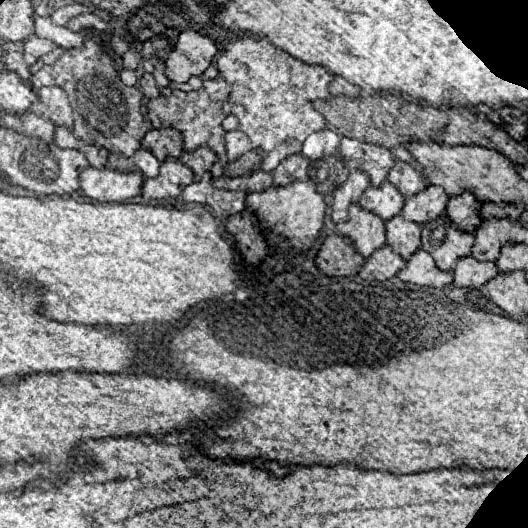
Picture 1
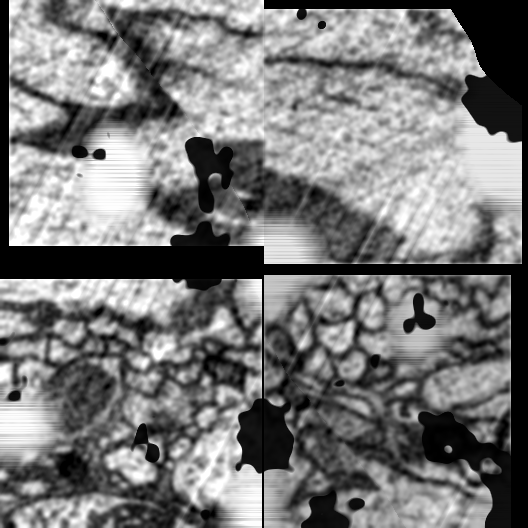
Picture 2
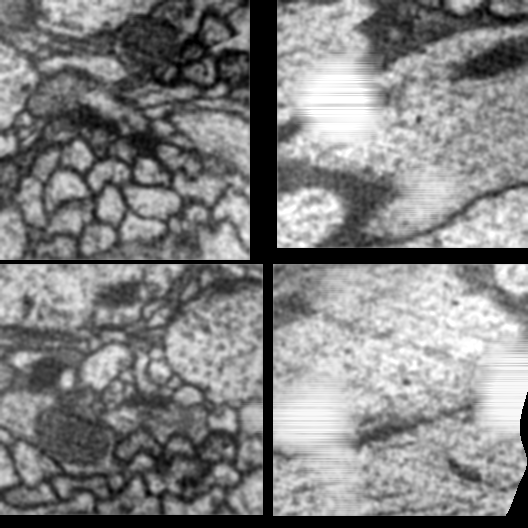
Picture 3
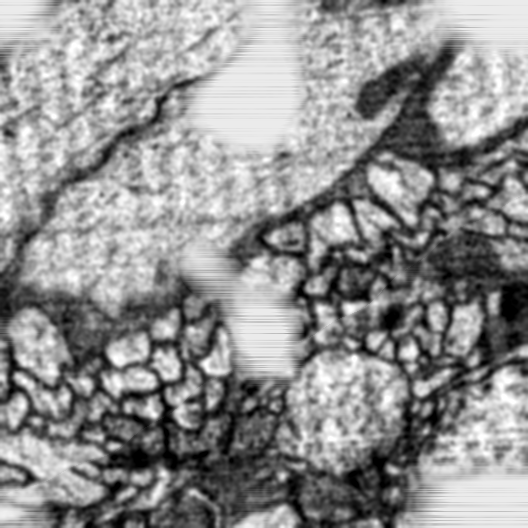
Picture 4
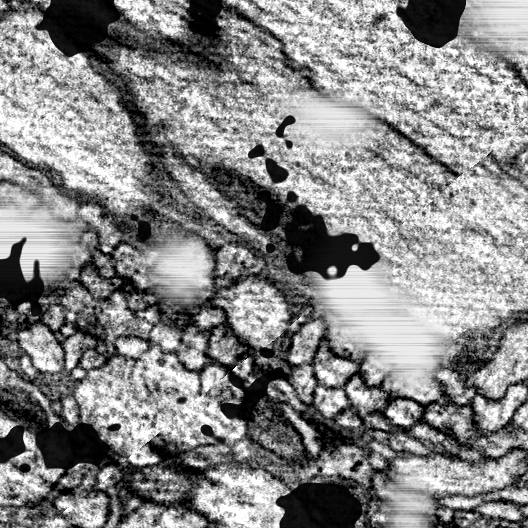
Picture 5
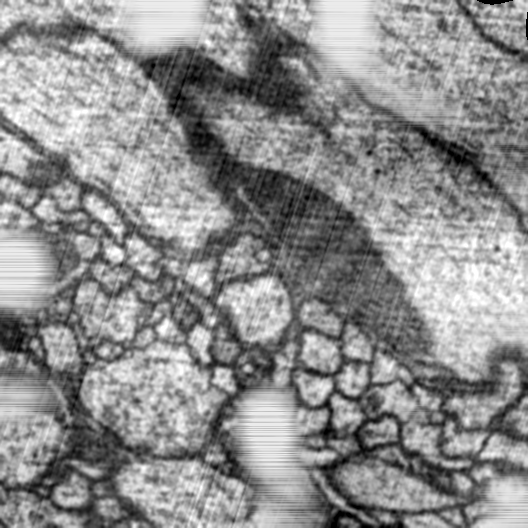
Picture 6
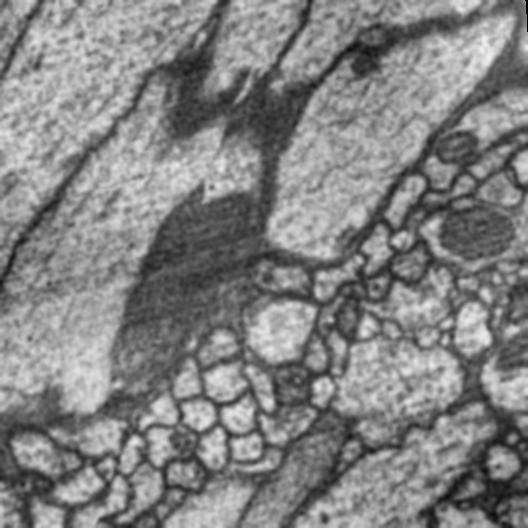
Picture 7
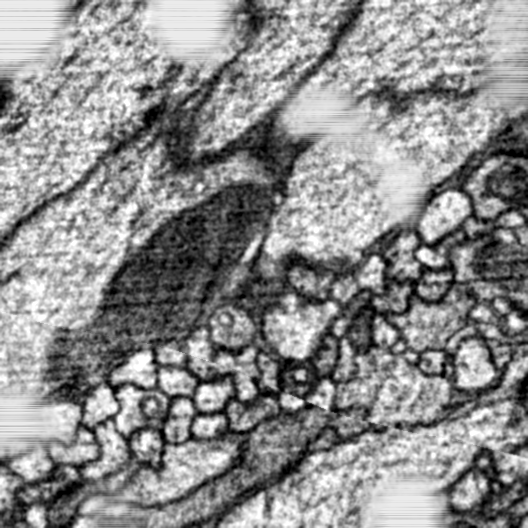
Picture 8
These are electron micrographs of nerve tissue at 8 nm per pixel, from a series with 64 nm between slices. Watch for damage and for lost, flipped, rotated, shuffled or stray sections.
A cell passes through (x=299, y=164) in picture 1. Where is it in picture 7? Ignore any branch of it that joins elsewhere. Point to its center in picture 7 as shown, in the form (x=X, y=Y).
(x=316, y=359)

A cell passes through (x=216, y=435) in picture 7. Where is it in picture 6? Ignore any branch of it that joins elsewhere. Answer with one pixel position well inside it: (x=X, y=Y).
(x=347, y=417)

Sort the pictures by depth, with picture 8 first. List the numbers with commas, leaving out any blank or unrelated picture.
8, 1, 7, 6, 2, 5, 3, 4

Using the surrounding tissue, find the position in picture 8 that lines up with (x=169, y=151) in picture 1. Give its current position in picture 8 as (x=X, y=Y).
(x=422, y=281)

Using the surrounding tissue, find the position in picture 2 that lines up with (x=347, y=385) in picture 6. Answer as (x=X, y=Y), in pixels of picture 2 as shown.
(x=366, y=322)

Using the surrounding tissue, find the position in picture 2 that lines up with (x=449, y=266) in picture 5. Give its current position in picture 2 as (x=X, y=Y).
(x=401, y=184)

